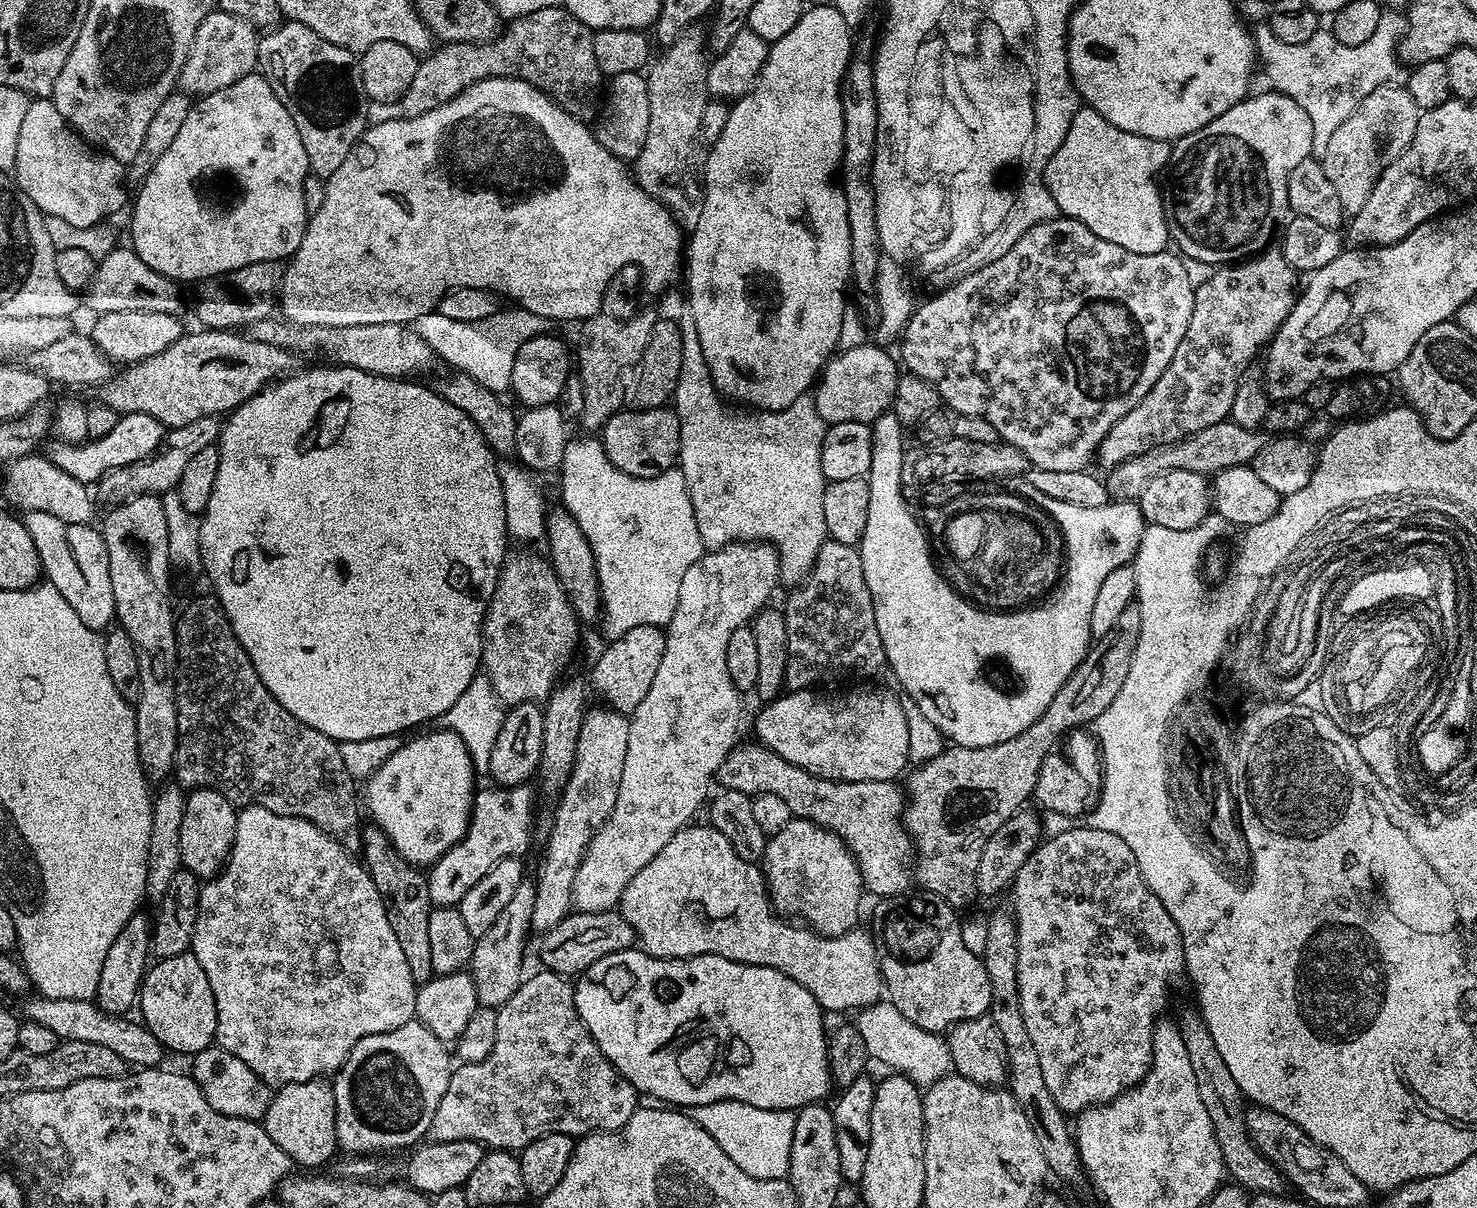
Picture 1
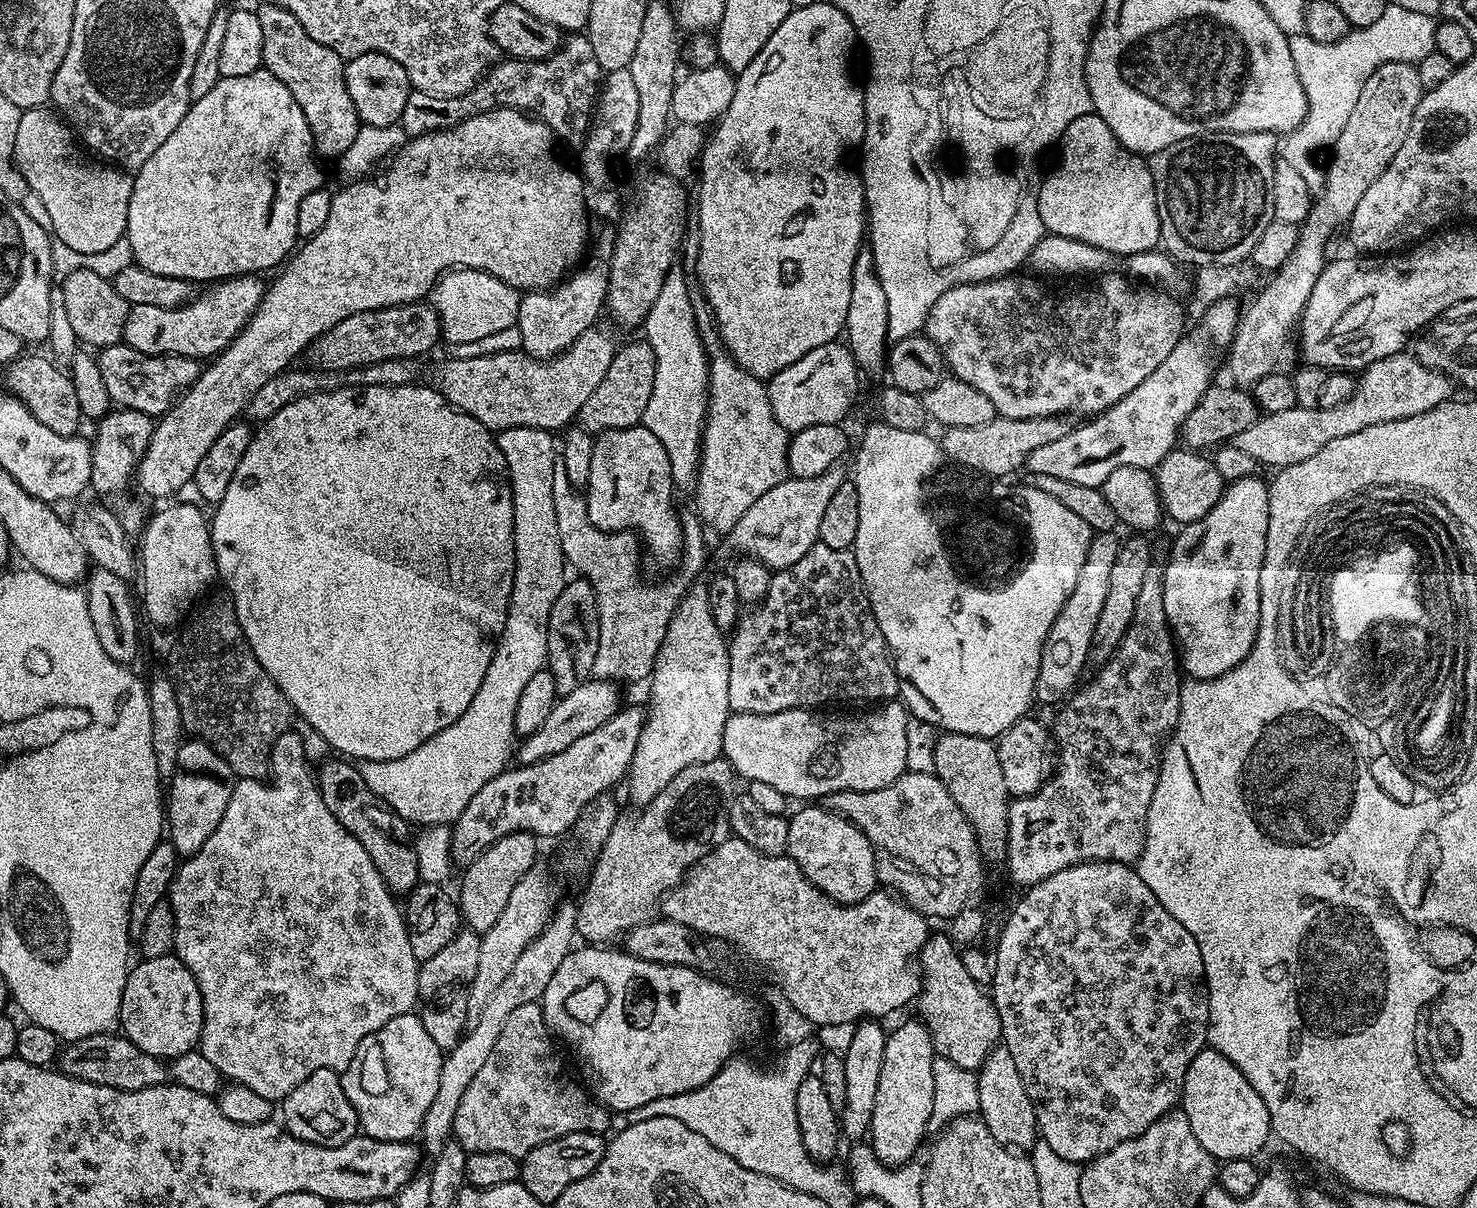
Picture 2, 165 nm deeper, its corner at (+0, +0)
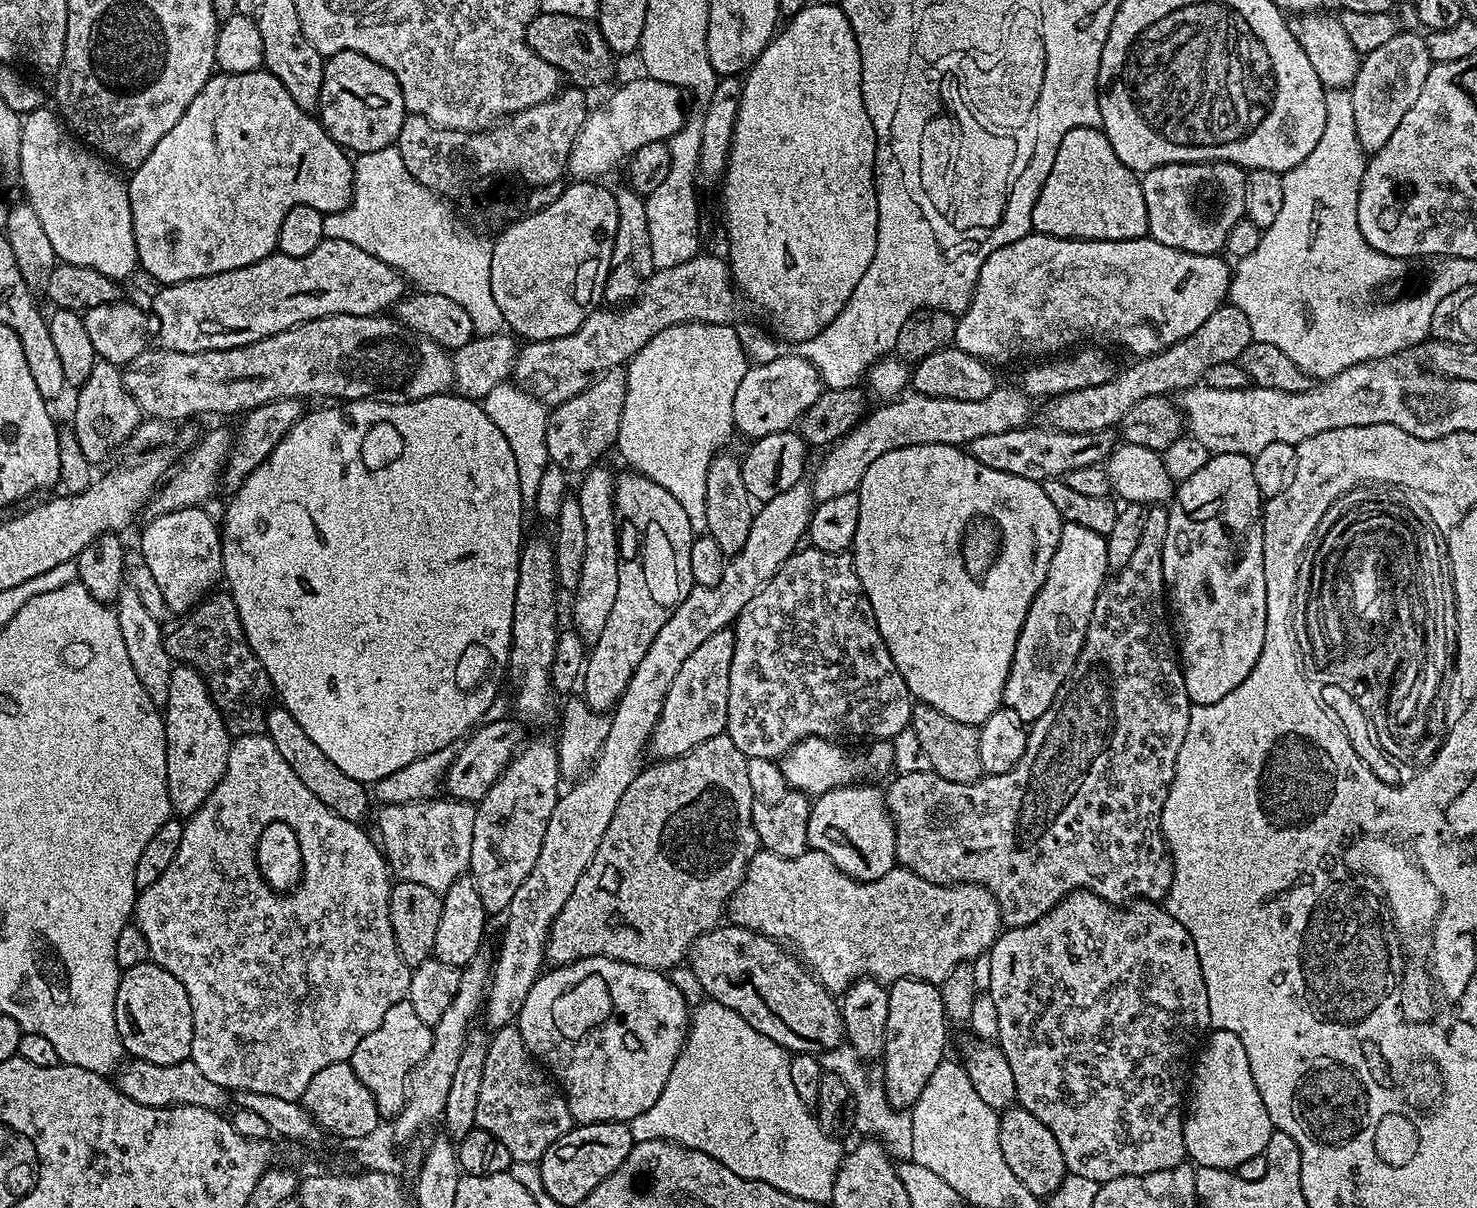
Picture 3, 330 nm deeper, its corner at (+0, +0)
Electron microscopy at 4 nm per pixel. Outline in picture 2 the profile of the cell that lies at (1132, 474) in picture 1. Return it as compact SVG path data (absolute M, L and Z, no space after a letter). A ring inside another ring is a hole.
M1407 351L1382 358L1359 373L1356 389L1341 404L1325 406L1322 410L1306 410L1295 407L1278 413L1261 415L1242 434L1238 434L1234 446L1243 450L1257 465L1269 464L1272 470L1302 462L1318 454L1326 442L1334 438L1346 438L1346 434L1358 434L1366 426L1378 426L1382 422L1394 422L1402 418L1414 418L1414 414L1426 414L1439 404L1446 404L1454 396L1454 385L1438 370L1430 370Z

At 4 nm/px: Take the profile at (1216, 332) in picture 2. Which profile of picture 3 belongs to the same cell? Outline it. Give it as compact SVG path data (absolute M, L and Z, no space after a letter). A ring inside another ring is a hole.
M1043 426L1032 427L1011 428L1002 434L974 438L966 445L967 451L972 453L975 460L982 462L982 466L990 466L990 470L1002 470L1002 474L1018 474L1018 478L1043 482L1063 478L1067 472L1077 472L1086 466L1103 465L1118 443L1117 433L1112 430L1070 434L1053 432Z

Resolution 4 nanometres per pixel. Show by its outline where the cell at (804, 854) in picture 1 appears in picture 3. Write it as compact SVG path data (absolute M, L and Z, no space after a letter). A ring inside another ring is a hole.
M857 782L830 790L812 800L810 826L806 826L808 847L811 851L826 854L838 870L842 870L855 880L877 880L886 875L896 863L896 831L892 825L892 815L884 805L884 792L876 789L872 782Z

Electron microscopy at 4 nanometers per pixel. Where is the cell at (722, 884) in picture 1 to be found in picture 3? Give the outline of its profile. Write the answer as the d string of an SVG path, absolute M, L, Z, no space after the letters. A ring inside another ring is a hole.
M763 850L756 852L754 858L748 863L743 882L728 900L726 916L735 927L760 932L772 940L791 946L798 953L799 959L803 961L808 971L820 981L820 985L833 994L843 994L854 981L866 979L877 980L879 984L885 986L891 986L897 980L925 980L939 986L946 978L946 974L954 970L954 966L975 961L975 956L983 957L1002 931L1000 907L982 884L935 884L926 878L918 878L918 874L914 874L909 868L899 866L891 868L885 876L877 880L855 880L842 870L838 870L838 866L834 866L834 862L826 858L826 854L811 850L803 852L798 858L782 858L778 854Z

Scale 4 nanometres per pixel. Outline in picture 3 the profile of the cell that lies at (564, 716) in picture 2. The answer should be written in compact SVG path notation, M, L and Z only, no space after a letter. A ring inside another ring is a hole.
M511 718L488 720L481 723L455 749L452 764L444 776L443 787L446 792L448 788L447 795L453 800L479 802L490 790L490 786L494 786L494 782L498 782L498 778L504 773L508 763L512 761L512 757L520 751L522 741L525 739L523 736L523 730Z

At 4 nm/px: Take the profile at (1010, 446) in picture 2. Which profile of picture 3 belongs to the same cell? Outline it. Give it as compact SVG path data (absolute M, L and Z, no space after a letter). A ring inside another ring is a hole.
M1230 302L1214 310L1194 334L1174 342L1164 352L1137 359L1136 364L1115 373L1112 379L1102 382L1102 386L1090 386L1086 390L1074 390L1064 396L1054 396L1047 401L1044 408L1043 427L1053 432L1069 432L1070 434L1090 434L1091 432L1107 432L1115 429L1120 420L1134 406L1134 402L1142 402L1142 398L1151 396L1168 396L1179 394L1185 388L1194 388L1204 379L1209 368L1222 363L1239 361L1242 350L1253 342L1250 321L1242 310L1238 310Z

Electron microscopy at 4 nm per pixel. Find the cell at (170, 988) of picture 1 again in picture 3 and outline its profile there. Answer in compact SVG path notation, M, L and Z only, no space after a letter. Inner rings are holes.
M151 962L121 971L116 995L116 1025L129 1057L150 1063L176 1064L189 1059L194 1042L194 1018L186 986Z

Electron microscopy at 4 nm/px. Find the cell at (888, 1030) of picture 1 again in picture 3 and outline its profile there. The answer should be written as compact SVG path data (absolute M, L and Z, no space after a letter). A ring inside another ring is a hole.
M847 1043L834 1046L830 1051L819 1053L820 1068L825 1072L832 1072L838 1075L847 1084L847 1088L851 1092L853 1102L853 1129L860 1132L860 1136L864 1138L878 1139L884 1145L889 1157L895 1163L912 1160L913 1158L913 1124L911 1115L904 1110L895 1109L886 1098L884 1067L878 1062L864 1061L858 1056Z

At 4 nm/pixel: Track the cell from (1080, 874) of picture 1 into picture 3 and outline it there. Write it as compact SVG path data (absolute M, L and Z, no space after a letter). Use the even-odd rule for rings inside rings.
M1080 888L1060 899L1051 910L1042 914L1042 918L1038 918L1038 922L1001 931L987 953L987 960L986 992L992 996L998 1010L998 1043L1014 1074L1016 1099L1019 1107L1030 1110L1030 1114L1034 1114L1034 1118L1038 1118L1038 1122L1054 1134L1058 1150L1062 1150L1065 1169L1073 1176L1101 1185L1119 1176L1154 1174L1185 1163L1188 1154L1184 1141L1186 1081L1190 1076L1190 1061L1212 1023L1210 998L1206 998L1206 982L1202 978L1198 950L1194 950L1194 938L1186 934L1186 926L1182 926L1182 922L1178 922L1178 918L1171 916L1167 907L1159 903L1134 900L1117 906L1098 898L1098 894Z

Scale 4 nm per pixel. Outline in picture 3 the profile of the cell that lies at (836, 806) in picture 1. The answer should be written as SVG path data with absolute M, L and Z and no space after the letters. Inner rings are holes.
M1152 506L1148 508L1146 514L1146 527L1142 529L1142 538L1138 542L1138 546L1134 550L1134 554L1130 558L1130 562L1126 562L1126 566L1115 569L1114 574L1109 575L1103 590L1098 594L1098 598L1094 602L1094 614L1090 614L1090 626L1086 626L1086 638L1082 650L1078 654L1078 662L1074 666L1074 670L1068 675L1068 681L1058 690L1058 694L1054 698L1054 702L1050 702L1050 710L1046 710L1046 714L1042 714L1042 718L1031 721L1028 728L1028 741L1026 742L1026 750L1022 754L1022 758L1018 758L1018 766L1014 766L1014 770L1006 770L1006 774L983 775L979 780L975 780L973 784L966 782L950 782L946 778L942 778L937 772L915 772L914 774L899 773L889 788L884 792L884 805L888 808L888 813L892 815L892 825L896 831L896 863L899 867L909 868L914 874L918 874L918 878L926 878L935 884L982 884L984 889L994 898L1000 907L1000 922L1005 929L1017 928L1018 926L1026 926L1030 922L1038 922L1038 918L1042 918L1042 914L1046 914L1057 902L1064 896L1069 896L1072 892L1084 888L1088 892L1098 894L1098 898L1102 898L1106 902L1123 906L1132 903L1134 900L1150 900L1160 902L1165 899L1172 885L1172 857L1168 854L1168 843L1164 841L1162 834L1162 826L1160 825L1160 815L1162 814L1162 806L1166 806L1166 794L1170 790L1170 782L1176 773L1176 763L1178 762L1178 750L1182 750L1182 742L1186 738L1186 730L1192 724L1192 709L1194 707L1191 700L1186 694L1186 682L1184 674L1178 659L1178 648L1174 643L1174 628L1170 623L1170 612L1166 607L1166 589L1164 586L1164 575L1162 574L1162 550L1166 546L1166 526L1168 525L1168 508L1164 506Z

